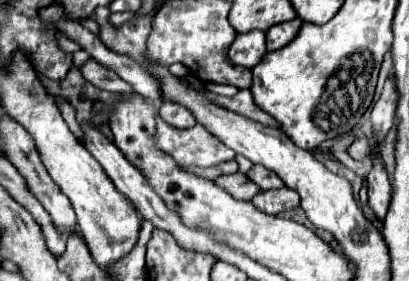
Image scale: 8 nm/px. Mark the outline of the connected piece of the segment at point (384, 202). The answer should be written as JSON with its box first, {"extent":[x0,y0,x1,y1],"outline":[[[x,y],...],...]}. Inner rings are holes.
{"extent":[367,154,391,222],"outline":[[[377,154],[373,156],[373,170],[367,174],[367,184],[369,184],[367,204],[373,210],[375,218],[383,222],[391,202],[391,180],[383,168],[383,162],[377,158]]]}

